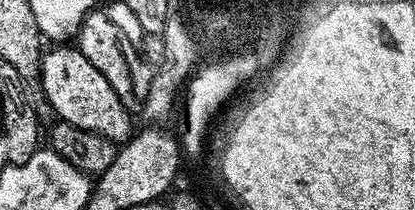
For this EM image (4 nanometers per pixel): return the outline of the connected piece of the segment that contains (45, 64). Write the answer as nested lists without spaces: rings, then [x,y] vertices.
[[[56,44],[53,50],[45,49],[40,59],[40,73],[44,90],[48,93],[46,99],[53,115],[61,122],[69,122],[78,128],[86,128],[90,132],[98,132],[106,136],[111,142],[123,144],[132,137],[133,111],[124,107],[118,92],[110,88],[106,76],[82,56],[82,52],[72,44]]]

